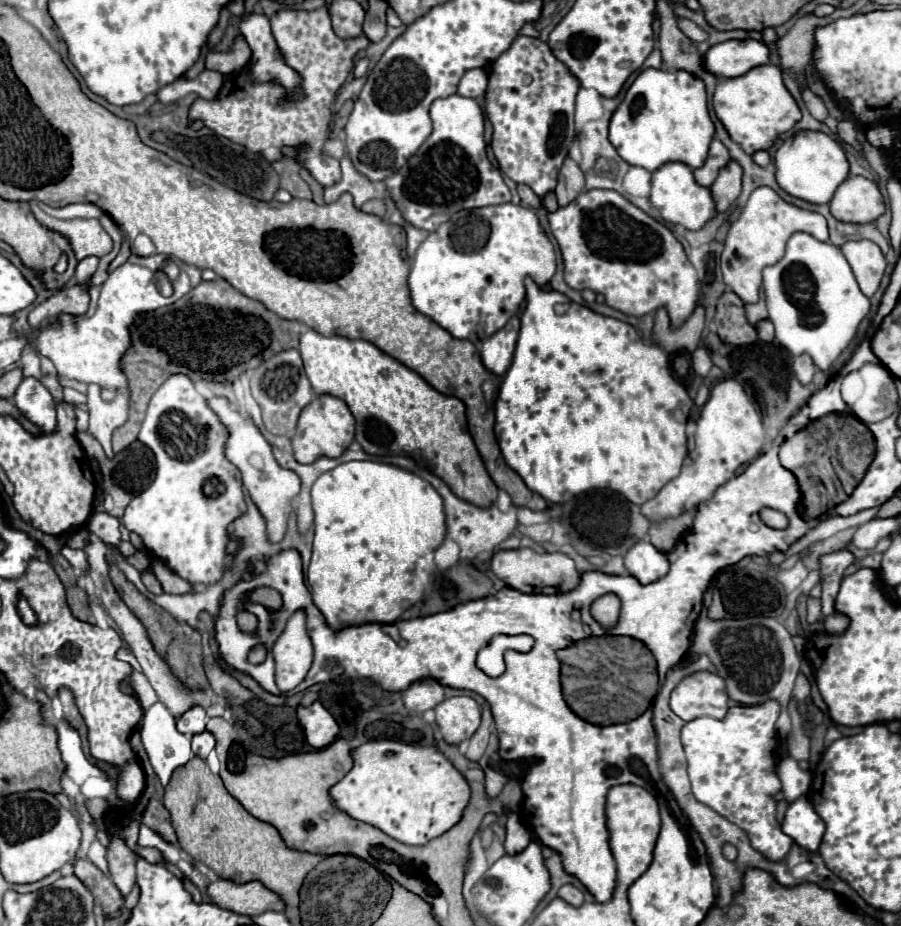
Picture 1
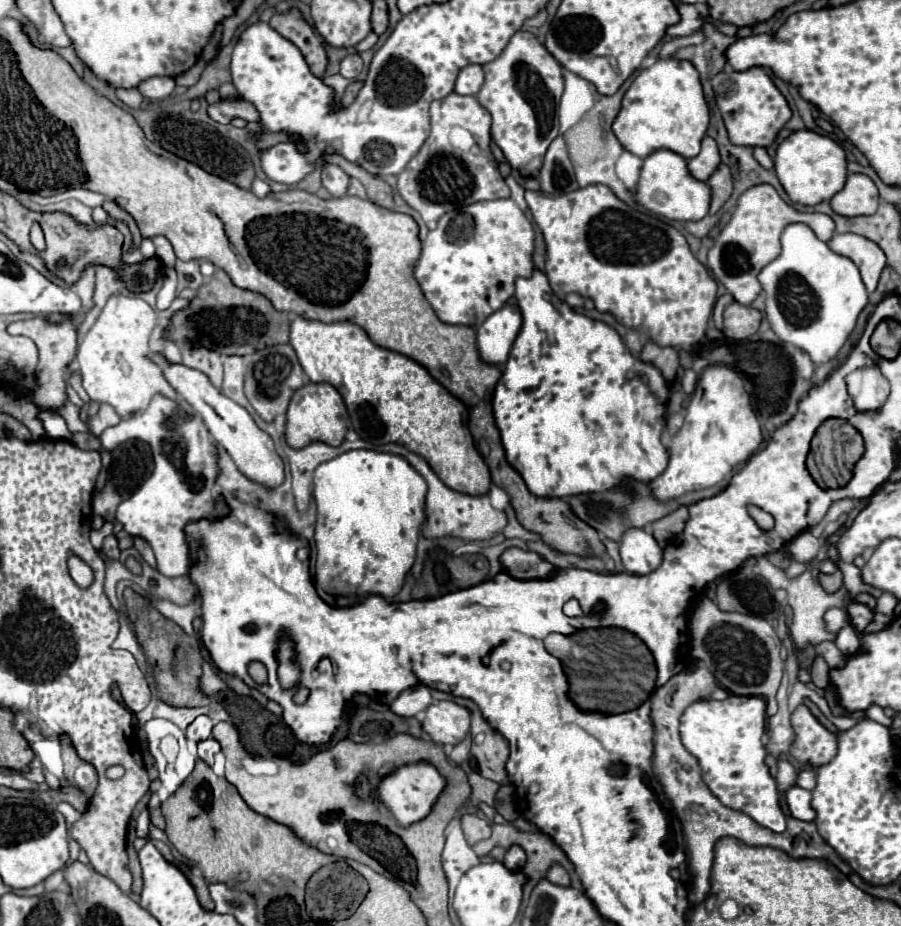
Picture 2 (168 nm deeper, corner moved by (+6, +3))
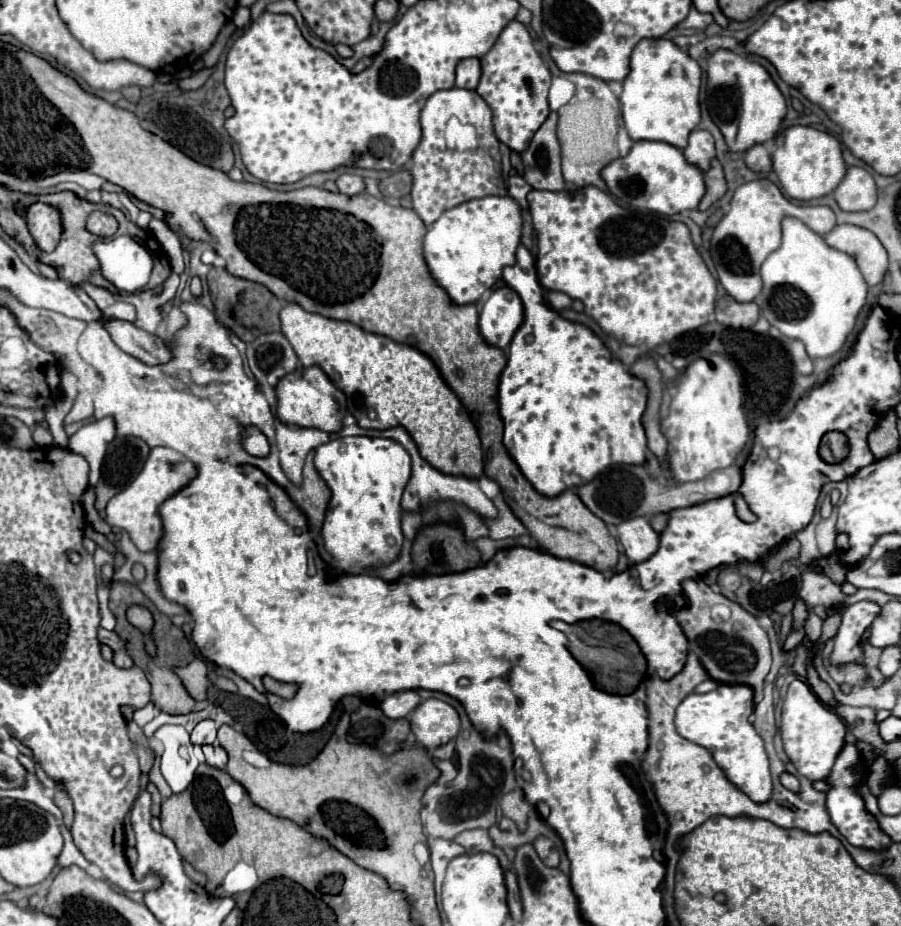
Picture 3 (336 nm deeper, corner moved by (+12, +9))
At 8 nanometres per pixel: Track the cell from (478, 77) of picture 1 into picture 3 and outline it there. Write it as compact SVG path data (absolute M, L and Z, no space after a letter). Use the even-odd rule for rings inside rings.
M464 59L458 63L456 69L456 87L476 89L480 83L480 75L482 75L480 59Z

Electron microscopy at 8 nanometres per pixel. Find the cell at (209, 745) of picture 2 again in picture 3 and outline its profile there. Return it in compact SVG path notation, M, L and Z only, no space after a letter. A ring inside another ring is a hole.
M204 745L202 747L204 755L206 755L206 763L210 763L212 767L226 767L226 751L222 747L216 747L216 745Z

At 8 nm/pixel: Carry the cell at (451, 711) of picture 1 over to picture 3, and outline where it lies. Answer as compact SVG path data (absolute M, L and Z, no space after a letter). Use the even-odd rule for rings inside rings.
M432 697L414 709L410 717L410 729L422 747L434 749L446 745L458 735L460 717L452 705Z

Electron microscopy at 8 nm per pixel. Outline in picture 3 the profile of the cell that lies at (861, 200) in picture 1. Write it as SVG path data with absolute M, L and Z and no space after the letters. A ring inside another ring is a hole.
M850 167L834 191L834 199L844 211L868 211L876 205L876 195L874 177L862 167Z

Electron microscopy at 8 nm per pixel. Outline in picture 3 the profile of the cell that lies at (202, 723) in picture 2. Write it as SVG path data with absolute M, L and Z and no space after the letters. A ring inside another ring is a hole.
M212 719L200 721L190 737L194 745L212 745L216 741L216 723Z

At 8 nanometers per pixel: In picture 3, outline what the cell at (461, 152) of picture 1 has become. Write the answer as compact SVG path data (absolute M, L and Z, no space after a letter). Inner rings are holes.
M446 89L428 97L422 113L422 141L412 155L412 207L426 225L432 225L446 209L468 199L506 195L500 167L500 142L495 136L488 103L470 89Z

